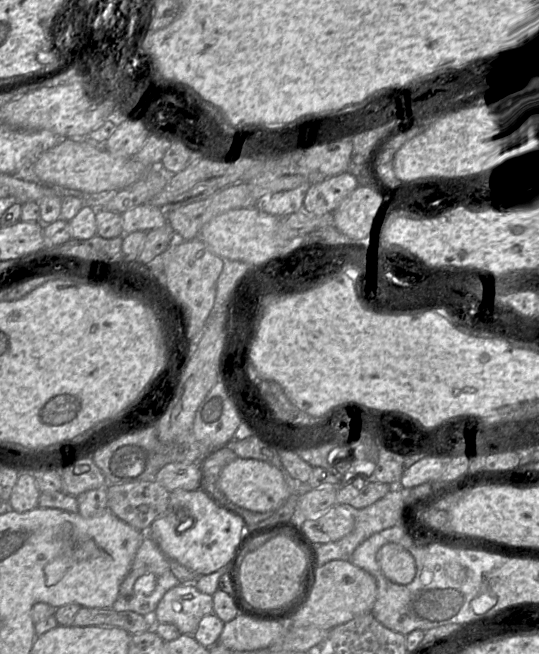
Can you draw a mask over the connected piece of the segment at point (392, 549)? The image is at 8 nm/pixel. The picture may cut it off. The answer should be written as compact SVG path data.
M397 543L383 545L376 554L376 561L382 574L391 582L409 584L416 575L414 557Z

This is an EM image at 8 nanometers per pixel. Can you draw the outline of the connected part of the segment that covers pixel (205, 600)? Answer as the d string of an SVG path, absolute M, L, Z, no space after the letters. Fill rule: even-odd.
M178 584L168 590L153 614L153 627L155 623L166 623L175 625L181 634L194 636L200 620L213 613L212 595L200 592L195 584Z

